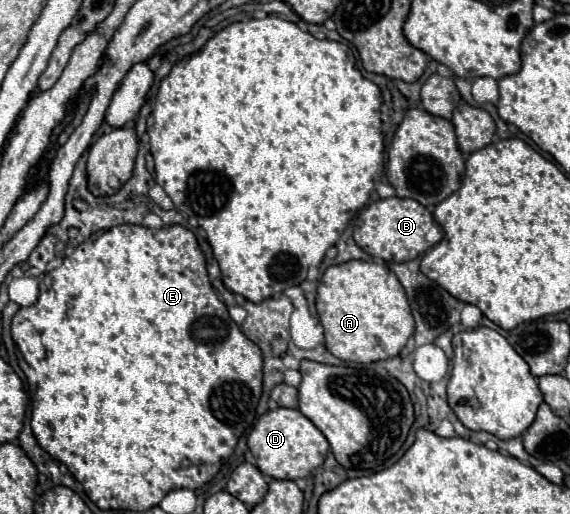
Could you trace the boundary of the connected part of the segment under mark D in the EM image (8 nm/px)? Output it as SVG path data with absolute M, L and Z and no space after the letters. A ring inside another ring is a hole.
M273 409L267 411L251 429L247 437L247 447L255 457L257 469L273 479L299 479L307 477L313 469L323 465L329 451L325 435L305 417L299 409Z

